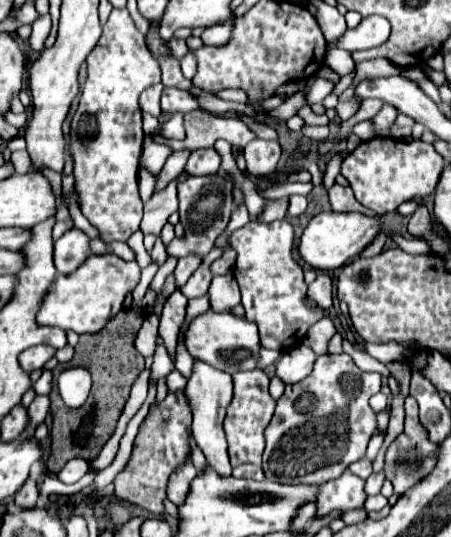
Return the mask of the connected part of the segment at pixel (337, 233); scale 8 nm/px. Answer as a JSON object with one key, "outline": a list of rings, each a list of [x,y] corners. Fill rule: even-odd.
{"outline":[[[321,212],[303,230],[299,254],[315,270],[337,270],[347,260],[361,254],[379,234],[383,232],[383,222],[379,216],[365,216],[359,212]]]}

